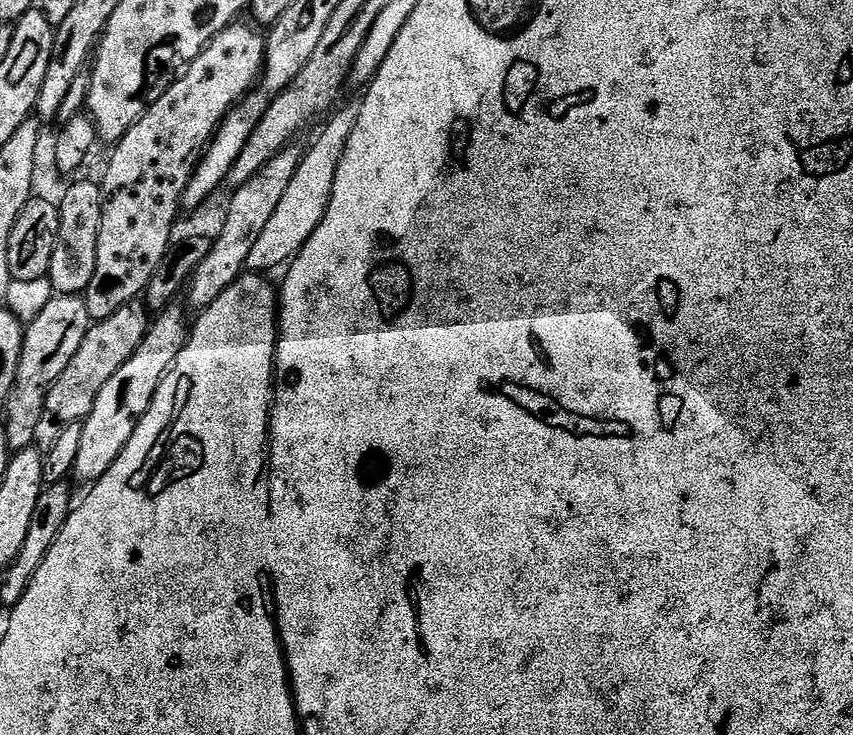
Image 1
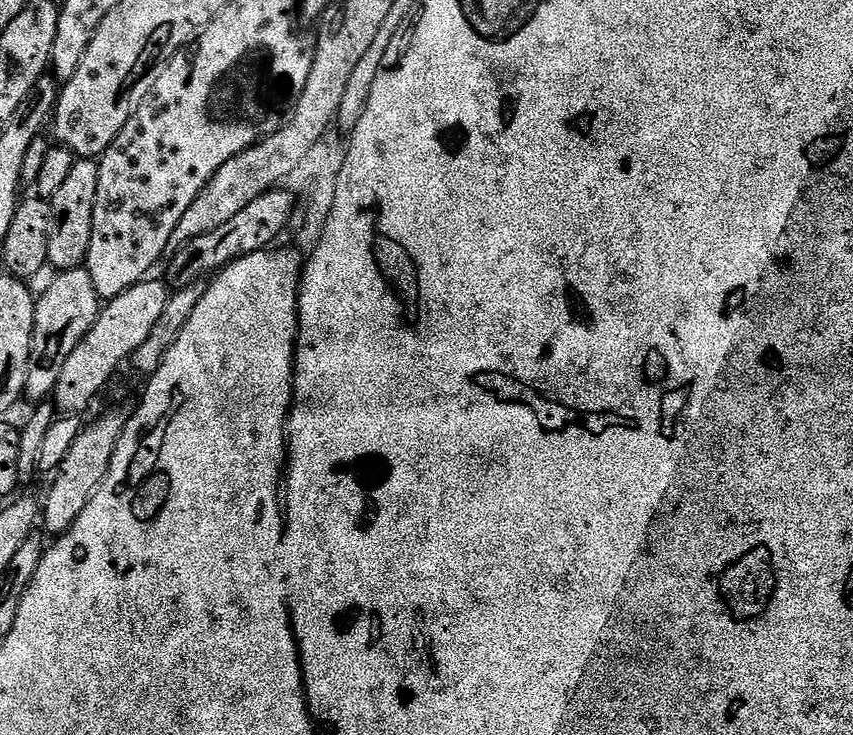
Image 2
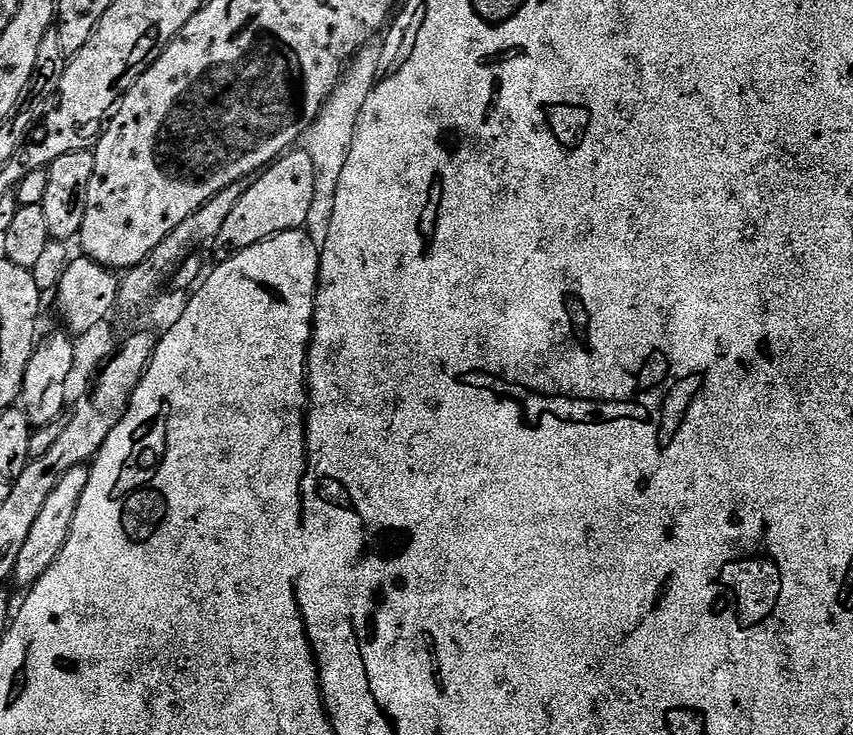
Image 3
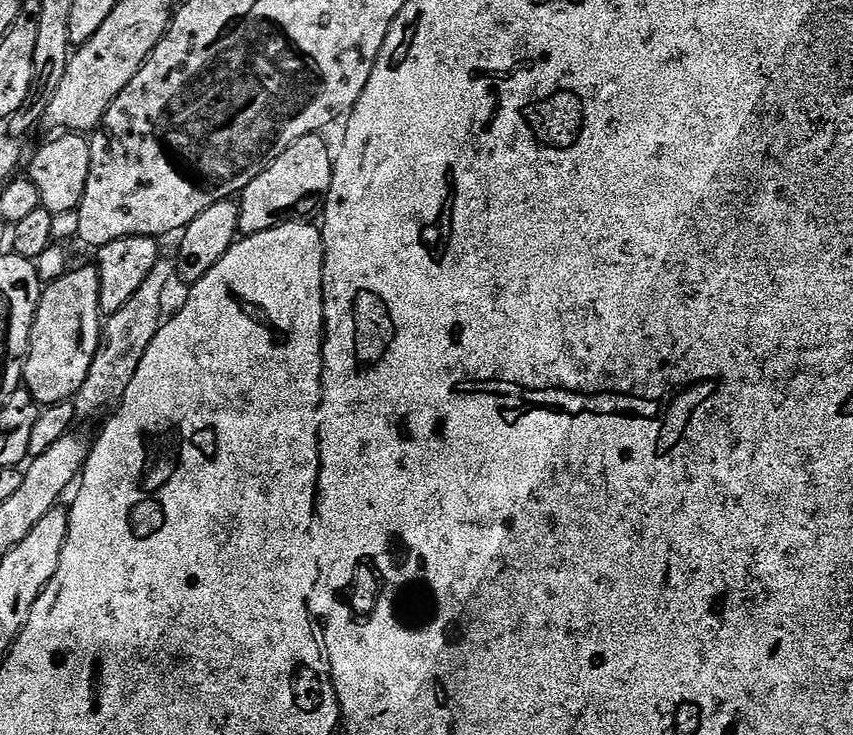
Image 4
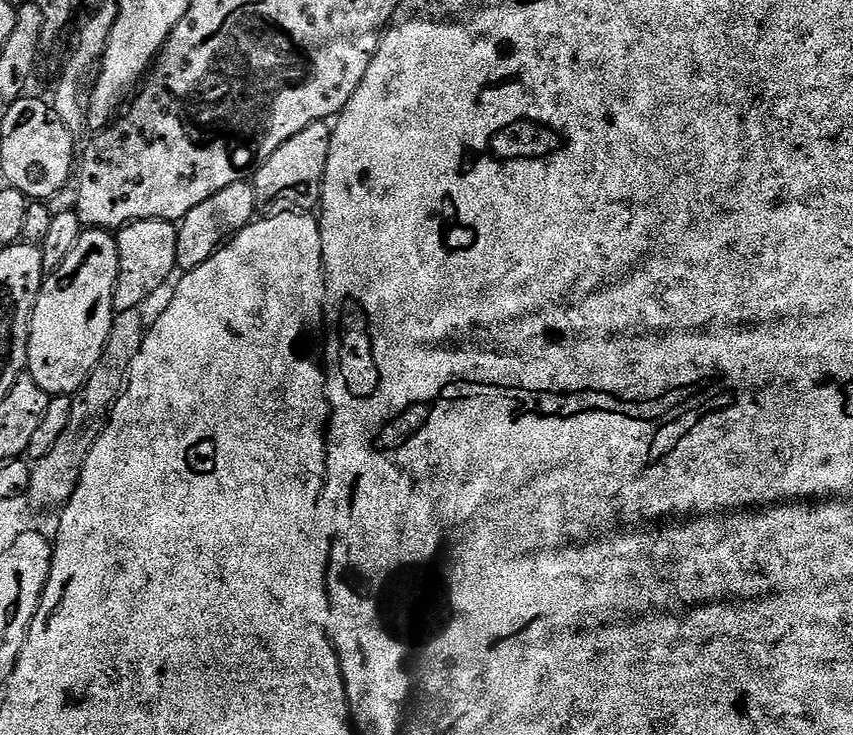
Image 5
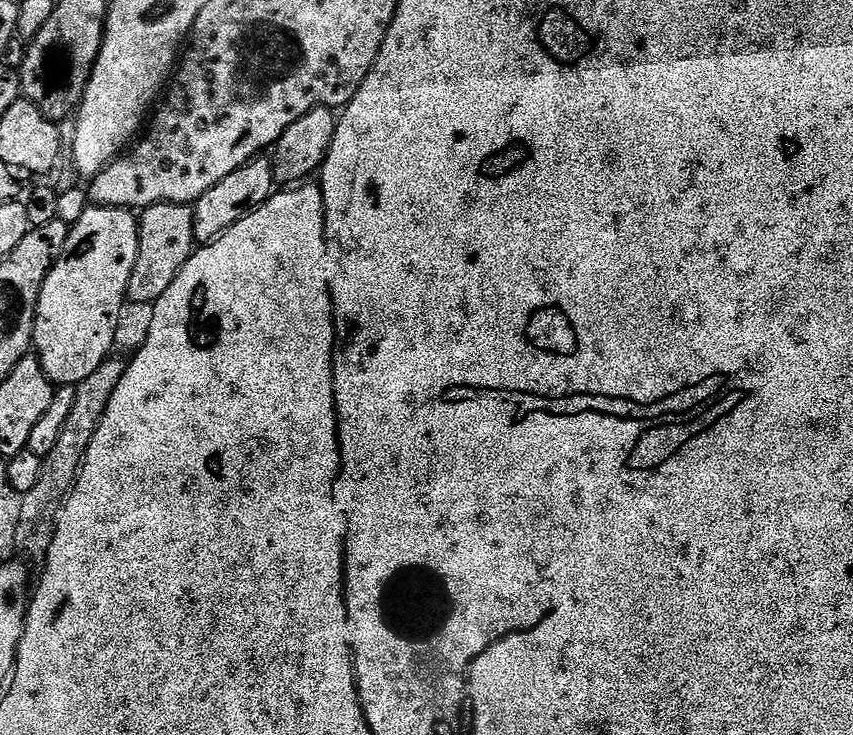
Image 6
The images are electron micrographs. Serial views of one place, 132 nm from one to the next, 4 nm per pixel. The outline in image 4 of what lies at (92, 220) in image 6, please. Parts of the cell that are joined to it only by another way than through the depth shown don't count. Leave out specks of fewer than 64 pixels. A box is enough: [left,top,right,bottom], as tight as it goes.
[23,266,102,406]

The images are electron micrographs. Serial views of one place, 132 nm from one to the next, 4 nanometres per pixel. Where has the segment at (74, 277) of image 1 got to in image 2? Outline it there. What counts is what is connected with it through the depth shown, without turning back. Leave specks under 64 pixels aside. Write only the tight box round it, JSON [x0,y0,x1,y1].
[48,158,99,273]

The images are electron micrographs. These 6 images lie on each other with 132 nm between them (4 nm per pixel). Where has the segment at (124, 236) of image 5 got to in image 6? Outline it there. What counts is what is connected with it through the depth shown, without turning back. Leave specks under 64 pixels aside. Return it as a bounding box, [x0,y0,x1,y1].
[127,204,196,306]

